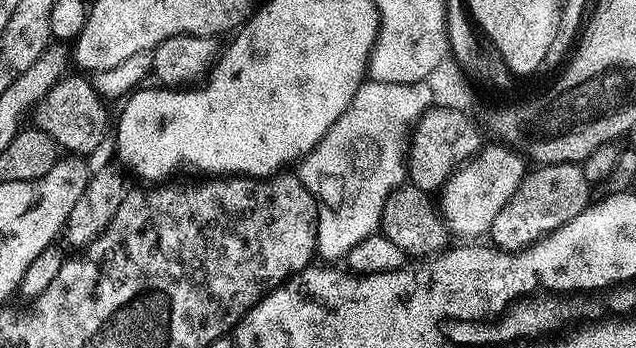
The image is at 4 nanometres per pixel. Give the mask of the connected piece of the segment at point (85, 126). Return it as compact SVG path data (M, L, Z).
M76 74L61 79L39 100L31 119L43 133L47 133L57 142L58 148L65 150L66 147L69 150L66 152L89 157L105 139L105 126L109 123L109 115L105 112L106 104L97 94L92 82L84 74Z

